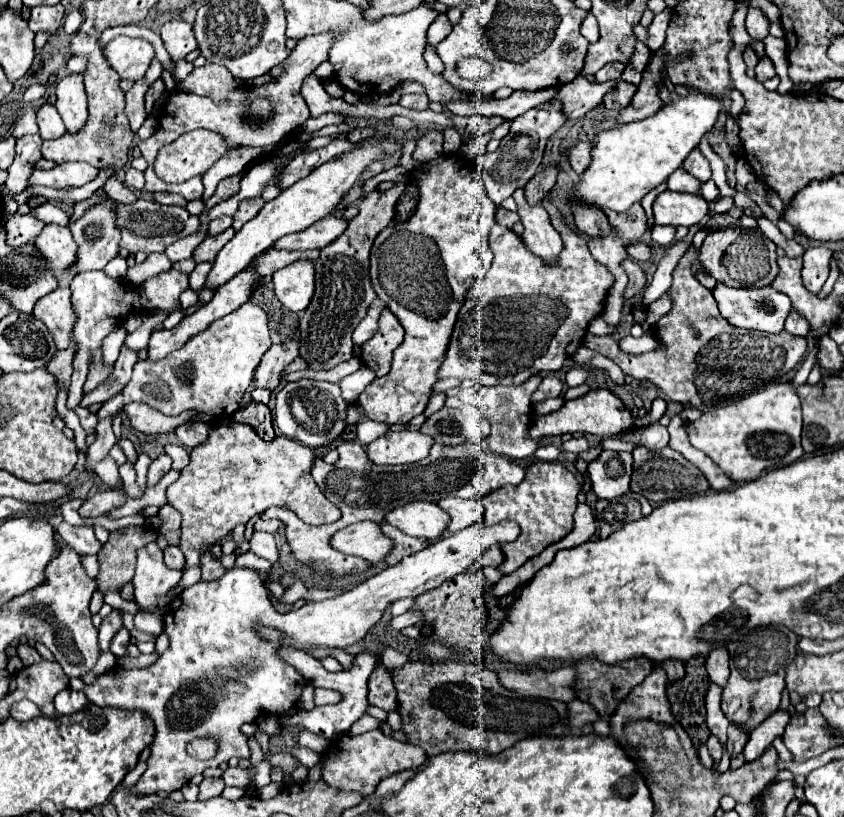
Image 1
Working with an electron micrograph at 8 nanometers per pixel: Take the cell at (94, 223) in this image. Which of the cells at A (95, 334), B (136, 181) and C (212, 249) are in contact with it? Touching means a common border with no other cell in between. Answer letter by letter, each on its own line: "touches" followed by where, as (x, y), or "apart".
A: touches (89, 270)
B: apart
C: apart

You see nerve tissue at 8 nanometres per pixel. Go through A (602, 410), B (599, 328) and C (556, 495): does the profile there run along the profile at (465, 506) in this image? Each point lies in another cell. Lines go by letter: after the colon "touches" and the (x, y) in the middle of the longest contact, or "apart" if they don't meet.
A: apart
B: apart
C: touches (483, 508)

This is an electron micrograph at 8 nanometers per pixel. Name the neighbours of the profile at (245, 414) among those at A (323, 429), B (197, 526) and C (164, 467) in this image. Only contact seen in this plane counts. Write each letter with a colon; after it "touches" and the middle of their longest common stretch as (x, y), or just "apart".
A: touches (272, 420)
B: touches (254, 429)
C: apart

